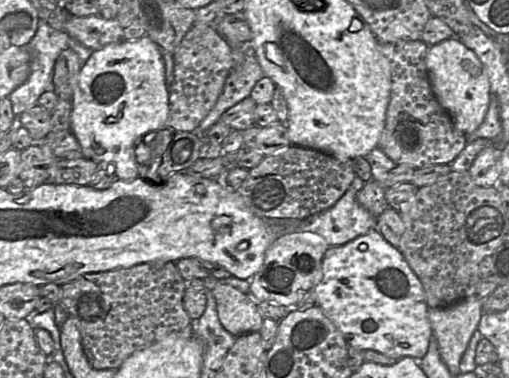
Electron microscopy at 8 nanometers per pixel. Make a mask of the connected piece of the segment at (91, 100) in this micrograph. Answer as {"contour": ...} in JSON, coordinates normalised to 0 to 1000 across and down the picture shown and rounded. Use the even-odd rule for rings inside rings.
{"contour":[[[293,98],[212,116],[185,135],[161,172],[143,241],[138,347],[159,386],[163,418],[185,426],[194,442],[222,434],[232,476],[257,476],[273,466],[267,389],[287,354],[322,339],[330,304],[324,167],[316,124]]]}

